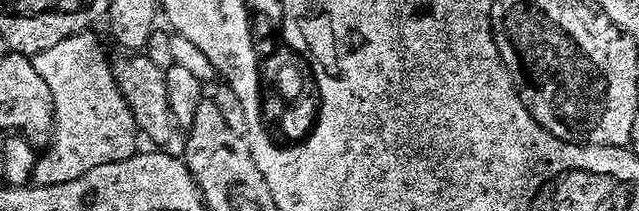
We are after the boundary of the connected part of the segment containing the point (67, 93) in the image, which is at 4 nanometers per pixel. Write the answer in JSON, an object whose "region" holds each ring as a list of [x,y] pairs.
{"region":[[[90,31],[73,34],[67,40],[47,48],[41,53],[32,55],[35,70],[45,80],[51,90],[53,102],[53,136],[50,145],[39,157],[34,166],[32,181],[36,185],[67,183],[76,177],[98,167],[99,164],[118,162],[127,159],[137,152],[139,131],[134,124],[130,109],[127,108],[122,94],[114,80],[112,65],[106,60],[105,54]]]}

